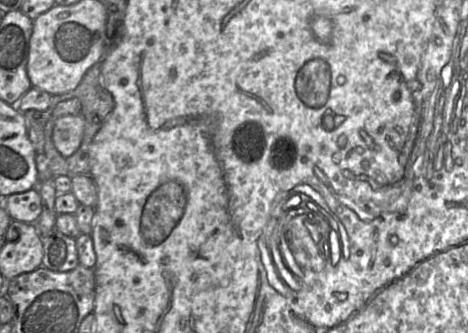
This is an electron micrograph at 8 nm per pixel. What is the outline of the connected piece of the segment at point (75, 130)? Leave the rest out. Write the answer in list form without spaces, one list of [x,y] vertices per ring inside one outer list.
[[[81,113],[59,117],[52,133],[52,140],[57,151],[64,157],[74,154],[83,140],[84,129],[85,119]]]

